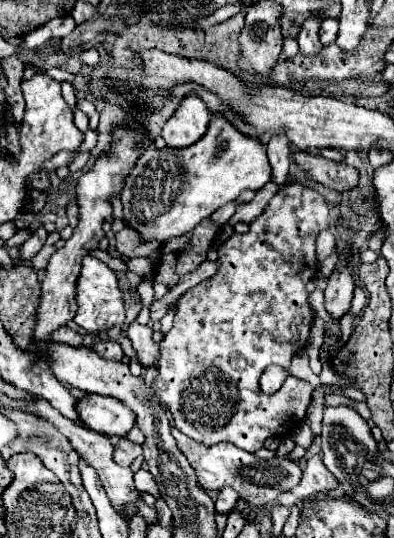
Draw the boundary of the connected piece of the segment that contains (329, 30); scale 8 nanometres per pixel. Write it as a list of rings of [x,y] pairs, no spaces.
[[[327,19],[327,21],[323,21],[323,25],[321,25],[321,31],[319,31],[319,37],[321,37],[321,43],[323,45],[329,45],[331,41],[335,41],[337,39],[337,19]]]

